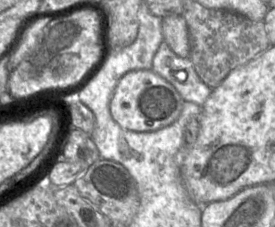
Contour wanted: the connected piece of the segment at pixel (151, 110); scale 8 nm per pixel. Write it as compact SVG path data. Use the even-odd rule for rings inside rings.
M133 70L118 82L110 100L110 113L124 129L136 132L155 131L173 123L180 115L184 100L175 87L149 70Z

